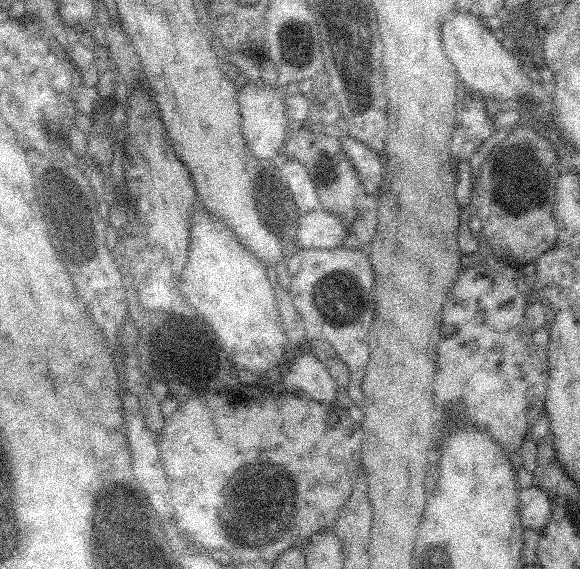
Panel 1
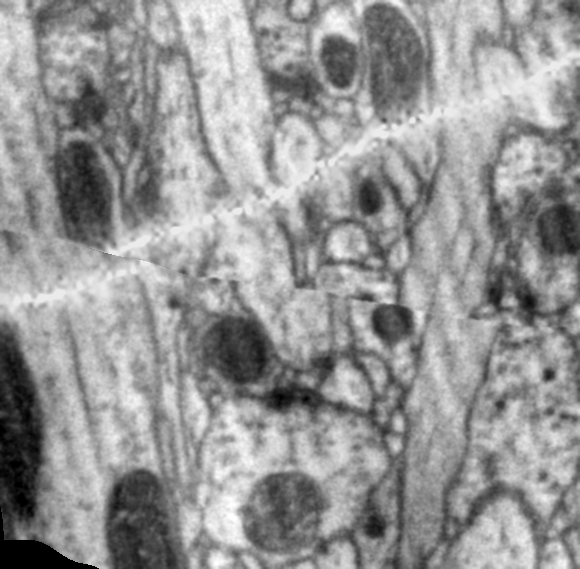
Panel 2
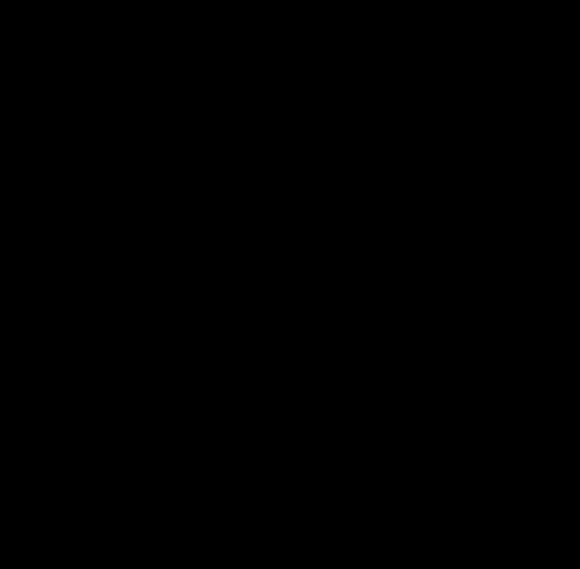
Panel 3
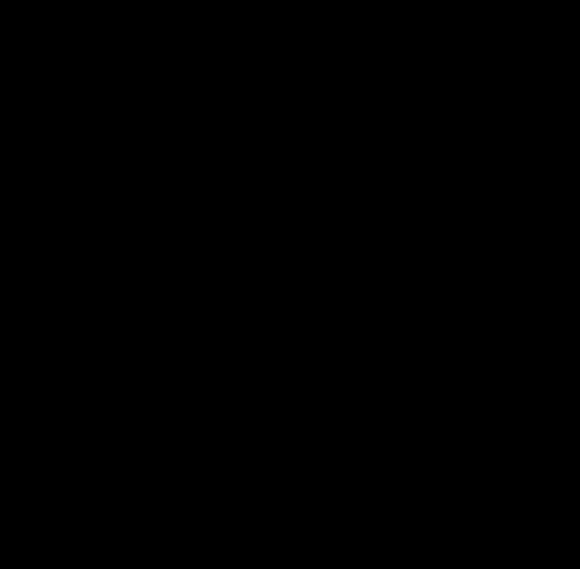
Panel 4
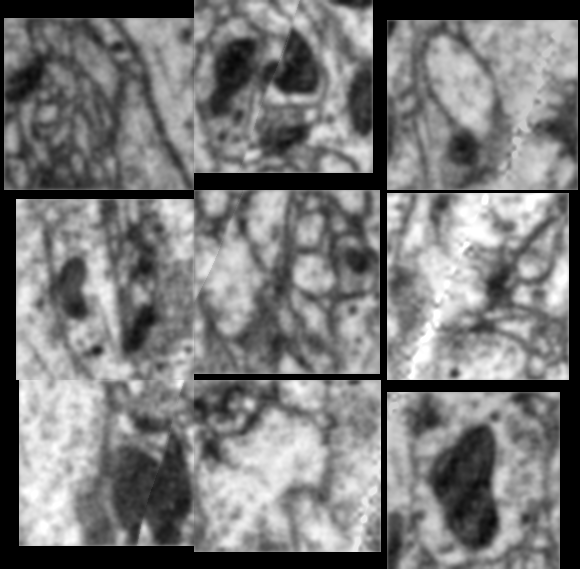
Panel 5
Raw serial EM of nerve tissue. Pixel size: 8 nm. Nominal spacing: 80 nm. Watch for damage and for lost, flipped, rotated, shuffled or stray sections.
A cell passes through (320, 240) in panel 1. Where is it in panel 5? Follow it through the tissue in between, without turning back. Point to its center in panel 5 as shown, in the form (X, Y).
(312, 271)

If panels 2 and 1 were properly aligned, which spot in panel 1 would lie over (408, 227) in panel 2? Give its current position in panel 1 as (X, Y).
(370, 202)

